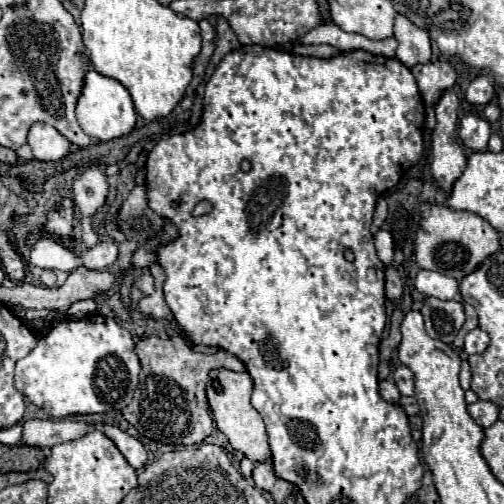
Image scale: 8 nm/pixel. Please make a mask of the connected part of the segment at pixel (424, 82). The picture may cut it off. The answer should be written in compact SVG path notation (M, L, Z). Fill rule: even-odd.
M447 60L421 64L419 68L413 66L411 72L417 80L417 86L419 86L419 92L421 92L423 100L431 106L437 102L439 94L447 88L453 88L453 84L457 80L457 72Z

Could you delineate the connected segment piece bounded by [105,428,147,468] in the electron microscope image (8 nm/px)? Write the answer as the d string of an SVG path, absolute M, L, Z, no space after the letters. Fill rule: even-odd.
M105 428L105 434L115 442L115 446L121 450L125 460L133 468L141 468L147 462L147 452L145 452L143 444L137 438L133 438L127 432L121 432L119 428Z

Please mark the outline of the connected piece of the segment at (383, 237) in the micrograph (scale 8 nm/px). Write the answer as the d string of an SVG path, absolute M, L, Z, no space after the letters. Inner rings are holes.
M379 230L375 234L375 248L377 248L377 256L385 266L393 264L393 238L389 232Z

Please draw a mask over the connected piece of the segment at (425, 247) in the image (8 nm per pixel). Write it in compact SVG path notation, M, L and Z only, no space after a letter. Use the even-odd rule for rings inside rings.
M423 204L421 214L423 220L415 240L415 260L425 270L435 270L455 280L461 280L467 274L475 272L485 258L501 250L499 232L475 212L455 212L439 204Z

